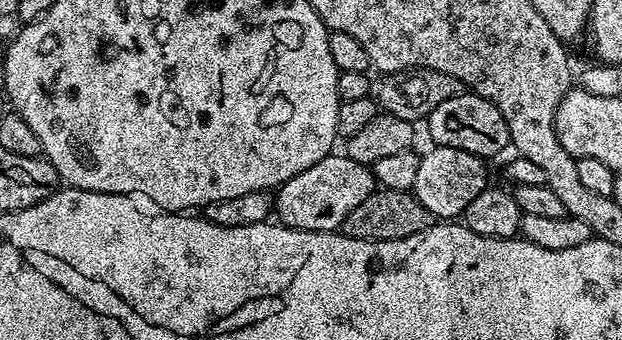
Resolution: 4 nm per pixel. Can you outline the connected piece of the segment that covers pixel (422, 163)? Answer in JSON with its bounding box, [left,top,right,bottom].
[413,147,489,221]

